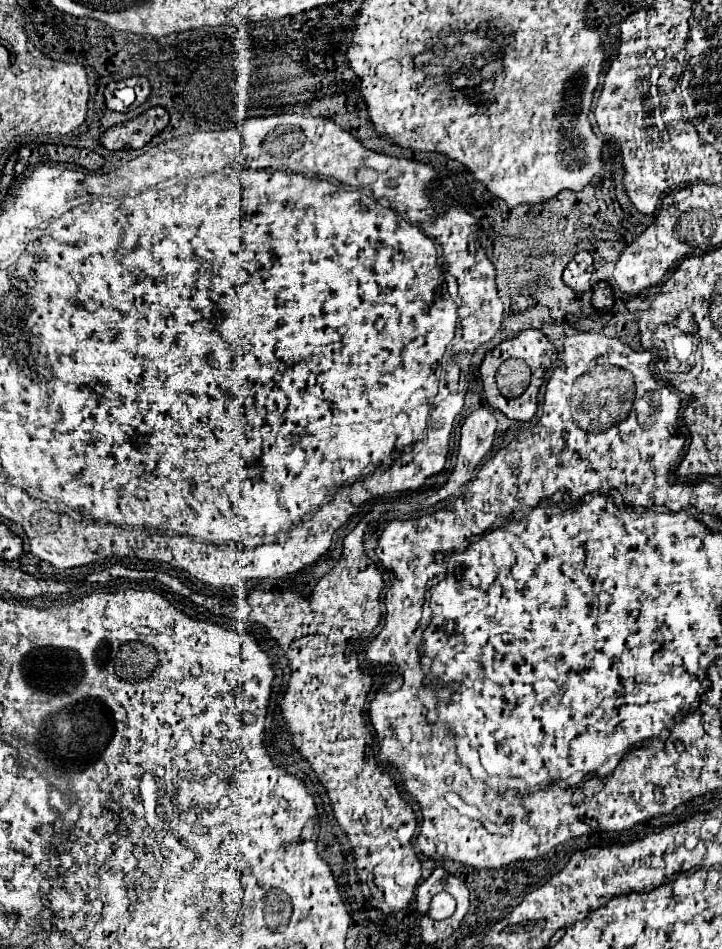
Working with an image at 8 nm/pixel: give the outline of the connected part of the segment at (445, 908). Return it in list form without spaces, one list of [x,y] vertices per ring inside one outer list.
[[[445,891],[435,895],[430,903],[430,915],[432,915],[432,919],[450,917],[454,913],[454,909],[456,909],[454,897],[450,897],[450,894]]]

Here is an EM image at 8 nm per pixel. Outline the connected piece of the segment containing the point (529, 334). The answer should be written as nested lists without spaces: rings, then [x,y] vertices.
[[[524,329],[518,337],[502,341],[498,349],[504,351],[504,359],[524,359],[536,379],[544,377],[556,357],[556,347],[538,329]]]

